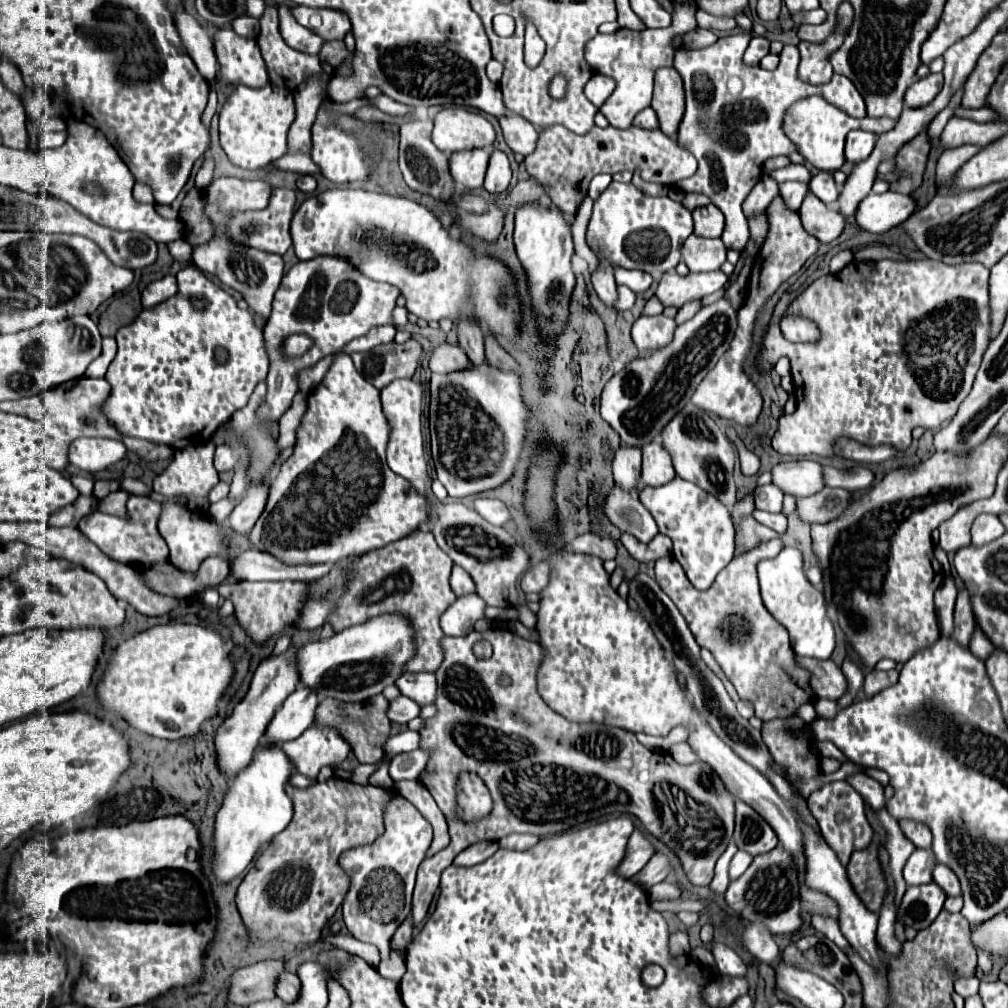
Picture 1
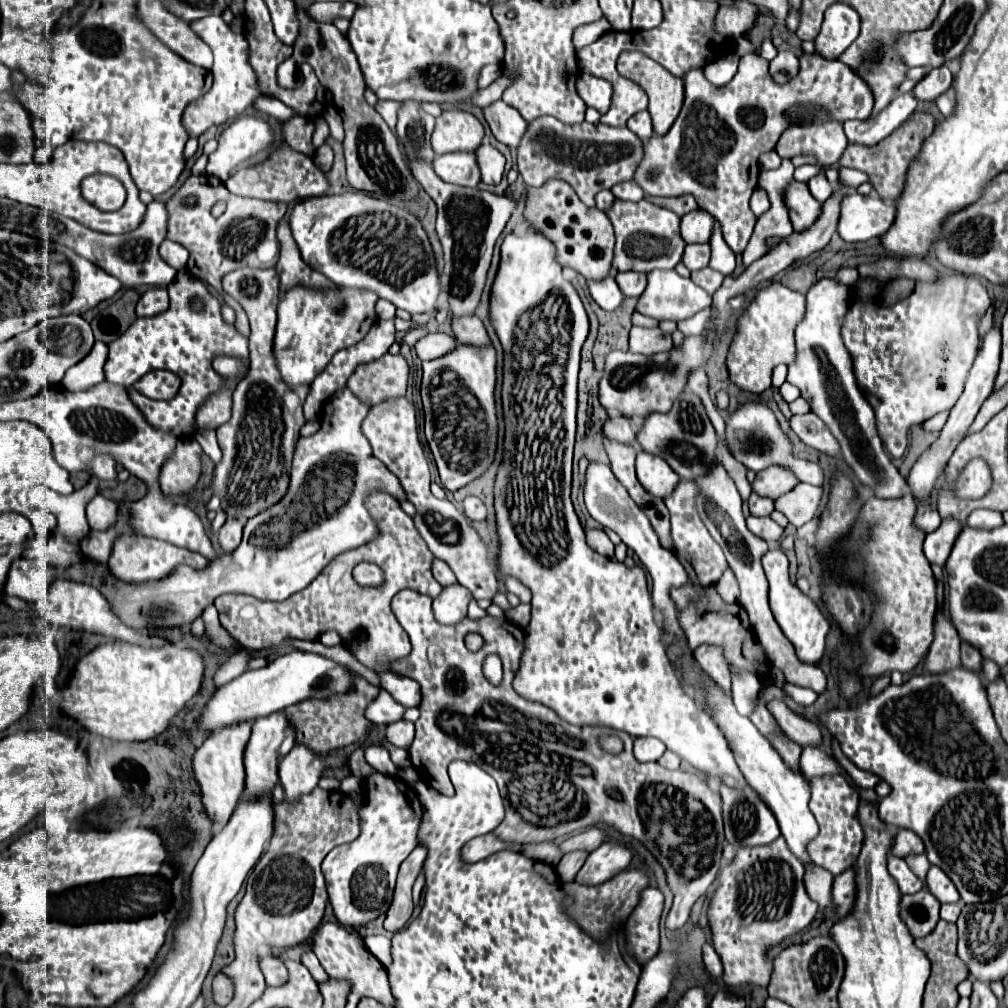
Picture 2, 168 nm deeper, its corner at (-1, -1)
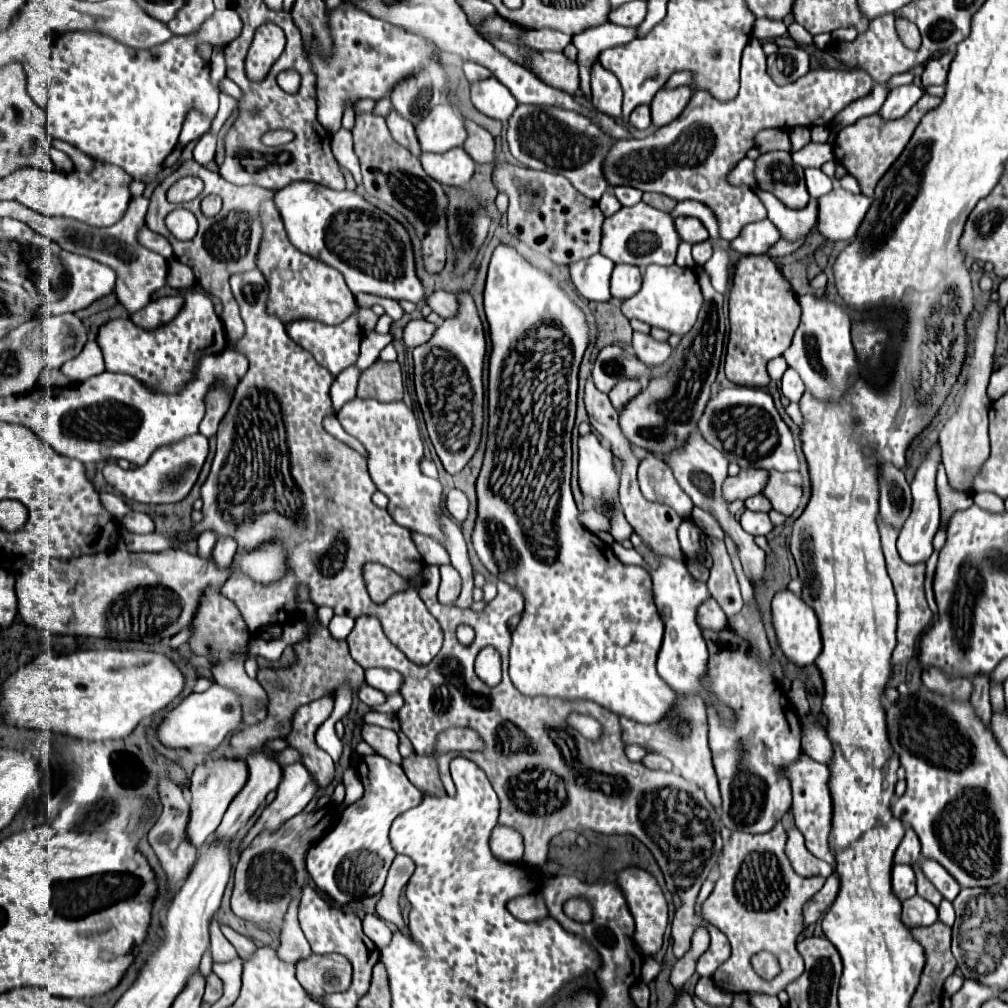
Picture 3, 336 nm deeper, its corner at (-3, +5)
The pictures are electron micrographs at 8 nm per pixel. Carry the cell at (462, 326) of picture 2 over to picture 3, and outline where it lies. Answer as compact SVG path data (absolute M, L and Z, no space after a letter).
M434 292L432 296L428 296L428 306L440 316L440 318L454 318L458 314L460 308L460 300L456 294L452 292Z

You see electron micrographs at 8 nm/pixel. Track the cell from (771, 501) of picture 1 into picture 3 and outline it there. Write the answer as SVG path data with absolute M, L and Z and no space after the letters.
M756 494L756 496L750 496L746 500L746 508L754 510L754 512L770 512L772 506L770 506L770 502L768 502L768 498L764 494Z

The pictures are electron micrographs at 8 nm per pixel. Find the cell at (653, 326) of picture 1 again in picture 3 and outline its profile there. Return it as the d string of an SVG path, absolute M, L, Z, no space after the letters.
M634 332L632 350L648 366L658 366L664 360L668 360L672 354L672 348L668 342L658 342L650 334L644 334L644 332Z

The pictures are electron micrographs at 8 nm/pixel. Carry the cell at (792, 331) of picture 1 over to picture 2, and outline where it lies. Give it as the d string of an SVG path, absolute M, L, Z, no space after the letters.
M824 278L808 290L806 298L806 316L796 328L796 358L788 366L788 382L798 386L812 412L838 440L842 460L852 468L858 482L868 486L878 498L902 498L906 480L900 476L898 468L892 464L888 452L882 446L882 440L876 432L874 410L856 384L852 358L842 342L840 328L850 306L848 288L838 284L834 278Z

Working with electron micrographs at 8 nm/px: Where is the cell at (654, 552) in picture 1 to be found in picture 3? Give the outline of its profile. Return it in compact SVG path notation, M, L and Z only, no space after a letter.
M594 508L582 512L582 514L580 514L580 522L582 522L590 532L600 532L600 530L608 532L608 530L610 530L610 520L608 520L608 516L604 516L602 512L598 512L598 510L594 510Z

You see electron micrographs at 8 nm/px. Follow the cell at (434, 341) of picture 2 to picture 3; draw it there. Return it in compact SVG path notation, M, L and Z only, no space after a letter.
M412 320L404 328L404 344L408 348L416 348L428 342L428 338L432 338L434 332L436 332L436 324L430 324L428 320Z

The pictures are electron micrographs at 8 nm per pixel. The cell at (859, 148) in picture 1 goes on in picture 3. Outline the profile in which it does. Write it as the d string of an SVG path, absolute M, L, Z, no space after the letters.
M906 84L906 86L892 88L886 102L882 104L882 108L876 114L884 120L902 118L920 100L922 94L924 94L924 90L918 84Z

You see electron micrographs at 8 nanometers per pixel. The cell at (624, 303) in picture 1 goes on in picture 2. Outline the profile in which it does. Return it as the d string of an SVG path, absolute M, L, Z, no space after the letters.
M606 276L602 280L588 280L588 290L592 300L602 308L602 310L614 310L618 304L622 304L624 296L614 280L614 276Z

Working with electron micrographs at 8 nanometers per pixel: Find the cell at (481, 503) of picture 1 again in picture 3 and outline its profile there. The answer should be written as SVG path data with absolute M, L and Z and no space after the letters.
M450 490L448 496L446 496L446 508L456 520L464 522L466 516L468 516L468 498L466 498L466 494L462 490Z

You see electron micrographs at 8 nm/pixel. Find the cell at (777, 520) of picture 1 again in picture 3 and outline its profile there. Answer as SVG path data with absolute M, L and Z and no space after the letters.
M746 510L740 516L740 524L752 536L766 536L774 528L774 524L766 512L750 512L750 510Z

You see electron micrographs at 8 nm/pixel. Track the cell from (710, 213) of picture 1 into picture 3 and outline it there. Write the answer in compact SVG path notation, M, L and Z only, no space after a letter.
M678 216L674 220L676 224L676 230L680 234L680 238L684 242L690 242L690 244L696 244L696 242L704 242L708 240L708 230L704 228L704 224L698 220L698 218L690 218L690 216Z

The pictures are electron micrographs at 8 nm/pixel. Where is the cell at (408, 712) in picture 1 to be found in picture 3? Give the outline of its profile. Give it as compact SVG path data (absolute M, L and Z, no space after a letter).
M366 684L358 690L358 698L360 698L366 706L378 706L378 704L384 704L384 702L386 702L386 696L384 696L380 690L376 690L376 688L372 688L372 686L366 686Z

